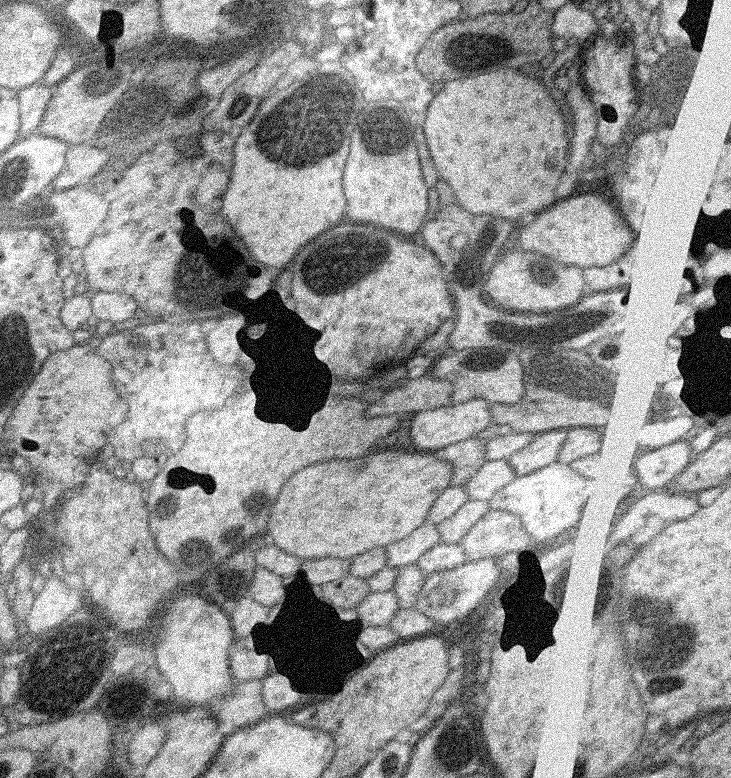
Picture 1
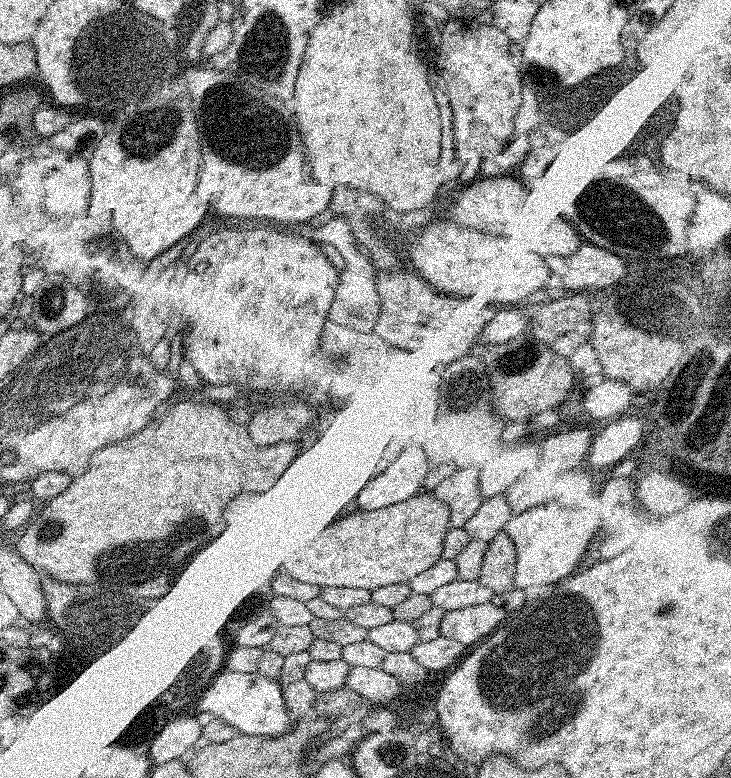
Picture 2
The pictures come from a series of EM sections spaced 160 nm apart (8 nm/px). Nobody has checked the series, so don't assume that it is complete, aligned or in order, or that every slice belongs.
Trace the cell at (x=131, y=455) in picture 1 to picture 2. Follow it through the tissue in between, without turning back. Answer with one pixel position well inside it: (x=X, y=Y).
(x=77, y=392)

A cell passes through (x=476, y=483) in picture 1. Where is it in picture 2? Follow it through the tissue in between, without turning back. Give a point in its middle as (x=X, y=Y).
(x=488, y=524)

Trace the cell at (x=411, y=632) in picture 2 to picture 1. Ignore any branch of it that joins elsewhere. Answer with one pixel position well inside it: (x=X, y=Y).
(x=378, y=609)

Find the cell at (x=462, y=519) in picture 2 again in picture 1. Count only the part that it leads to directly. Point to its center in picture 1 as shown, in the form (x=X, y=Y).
(x=470, y=455)

